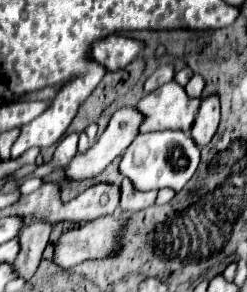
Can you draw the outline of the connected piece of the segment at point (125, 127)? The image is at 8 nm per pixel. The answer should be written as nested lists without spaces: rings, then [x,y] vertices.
[[[134,107],[118,109],[102,137],[84,153],[76,153],[76,157],[66,167],[68,179],[88,179],[96,177],[106,169],[106,165],[124,153],[124,149],[136,139],[138,125],[144,121],[144,115]]]

